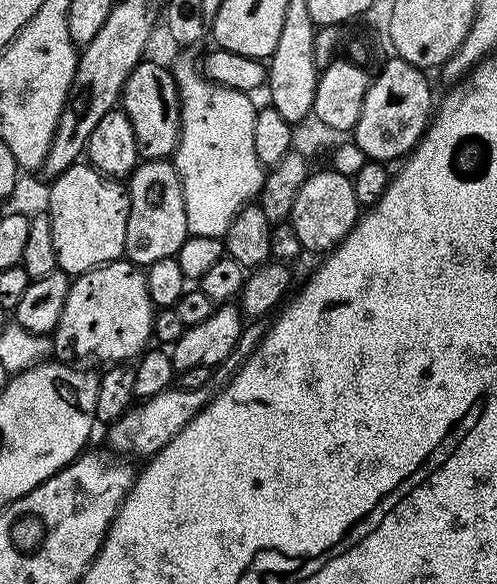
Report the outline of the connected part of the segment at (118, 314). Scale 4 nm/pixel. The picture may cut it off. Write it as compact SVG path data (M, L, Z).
M121 257L75 276L69 282L66 305L54 335L57 340L73 343L84 355L105 359L108 365L124 365L149 346L148 341L153 338L153 320L154 308L146 289L144 271Z

